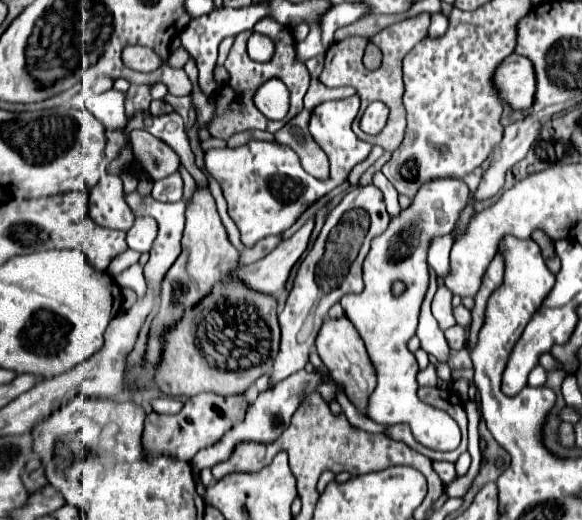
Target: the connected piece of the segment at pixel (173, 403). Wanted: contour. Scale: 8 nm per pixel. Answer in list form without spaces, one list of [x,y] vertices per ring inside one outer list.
[[[165,397],[165,399],[155,399],[153,401],[153,409],[155,411],[159,411],[159,413],[177,413],[179,411],[179,399],[169,399],[169,397]]]

